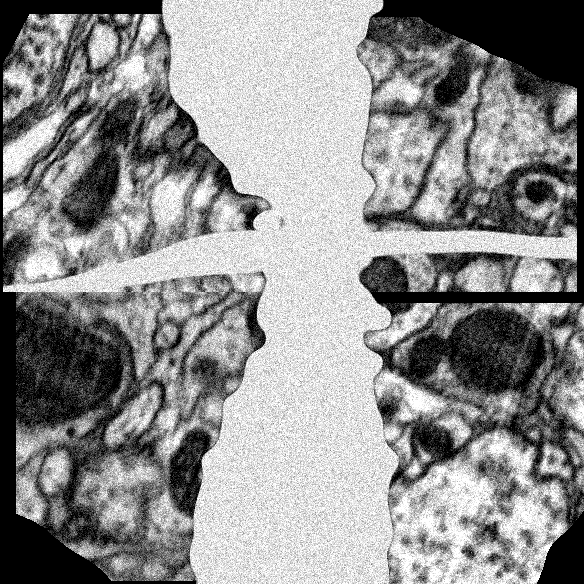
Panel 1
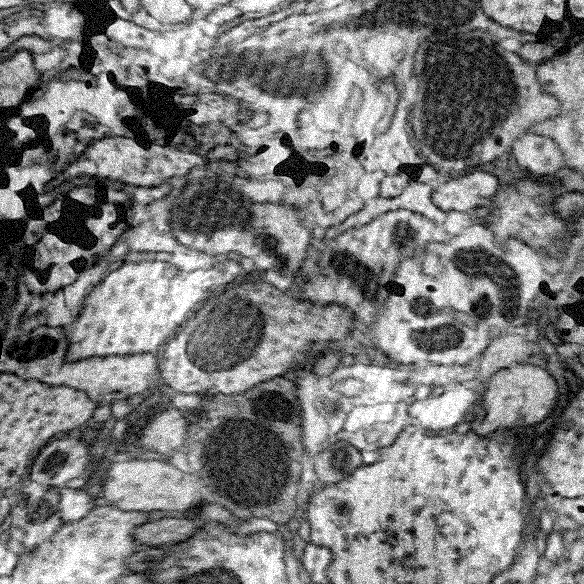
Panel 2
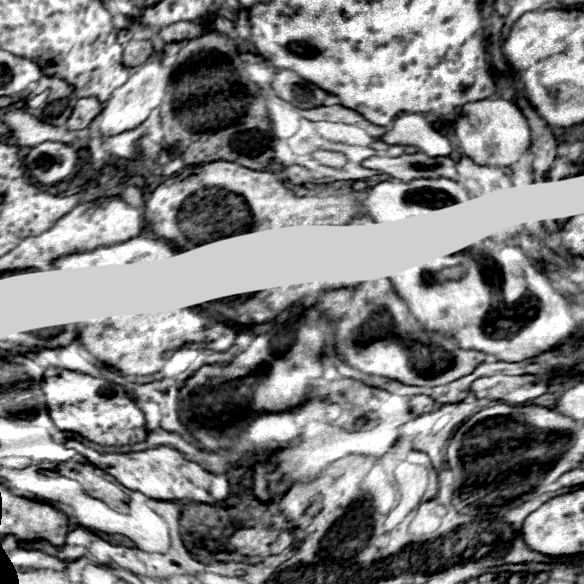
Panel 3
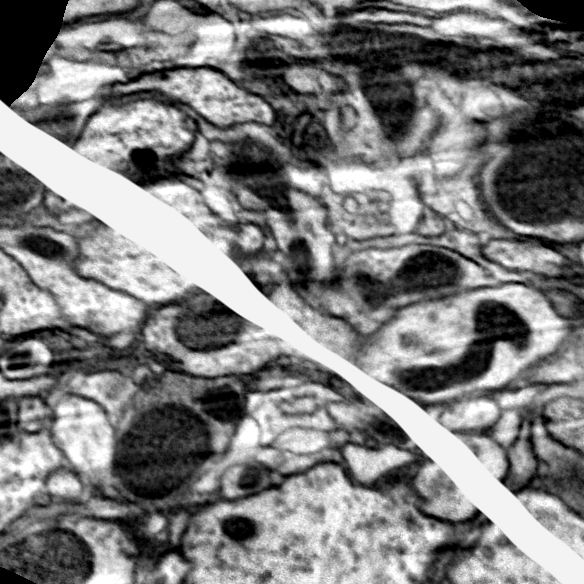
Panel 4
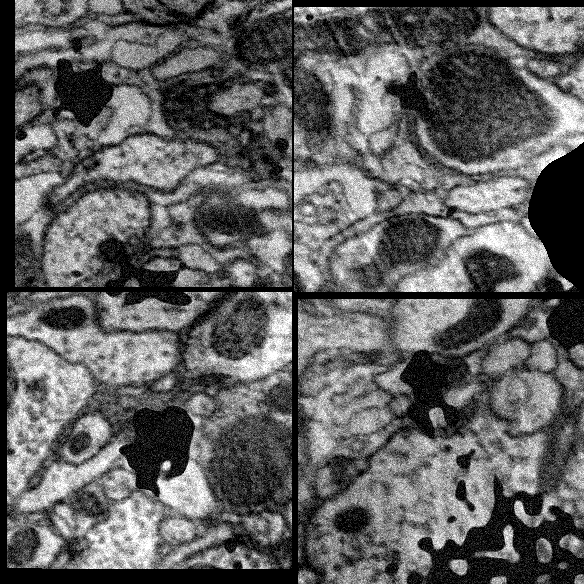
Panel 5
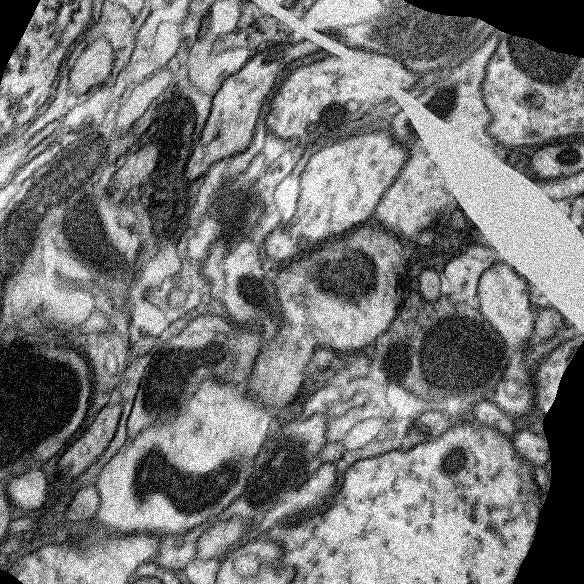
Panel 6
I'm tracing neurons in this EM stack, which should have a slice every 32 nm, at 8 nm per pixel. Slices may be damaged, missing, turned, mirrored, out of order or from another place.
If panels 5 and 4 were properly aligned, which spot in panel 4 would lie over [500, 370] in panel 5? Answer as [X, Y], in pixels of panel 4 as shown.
[458, 428]

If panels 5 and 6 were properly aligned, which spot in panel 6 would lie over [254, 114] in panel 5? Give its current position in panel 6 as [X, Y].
[139, 189]

